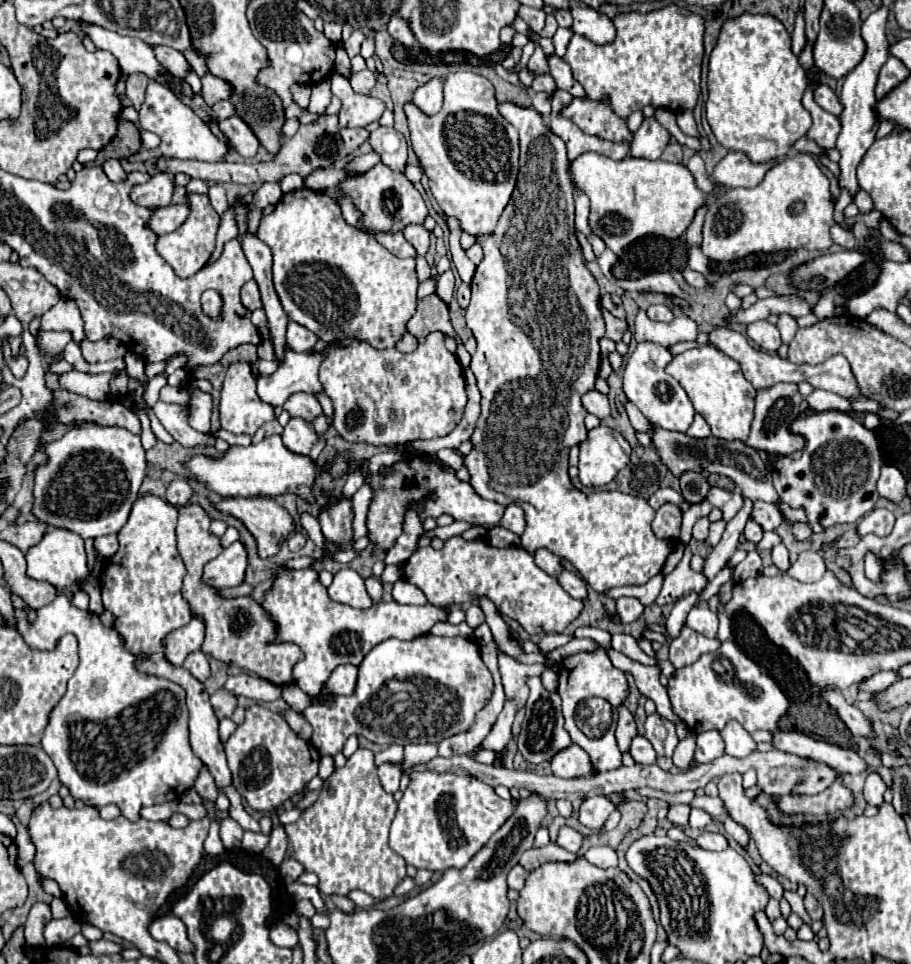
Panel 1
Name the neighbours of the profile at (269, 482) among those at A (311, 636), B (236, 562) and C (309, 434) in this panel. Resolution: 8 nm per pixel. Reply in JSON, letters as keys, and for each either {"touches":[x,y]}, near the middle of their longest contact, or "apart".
{"A":"apart","B":"apart","C":{"touches":[291,450]}}

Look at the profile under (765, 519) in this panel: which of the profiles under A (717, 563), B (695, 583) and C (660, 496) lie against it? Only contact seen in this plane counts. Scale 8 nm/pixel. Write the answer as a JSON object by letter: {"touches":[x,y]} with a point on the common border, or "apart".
{"A":{"touches":[750,511]},"B":"apart","C":"apart"}

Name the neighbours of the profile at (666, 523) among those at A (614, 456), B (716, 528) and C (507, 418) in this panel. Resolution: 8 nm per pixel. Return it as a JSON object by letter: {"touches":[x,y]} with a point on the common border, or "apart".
{"A":"apart","B":"apart","C":{"touches":[655,534]}}

